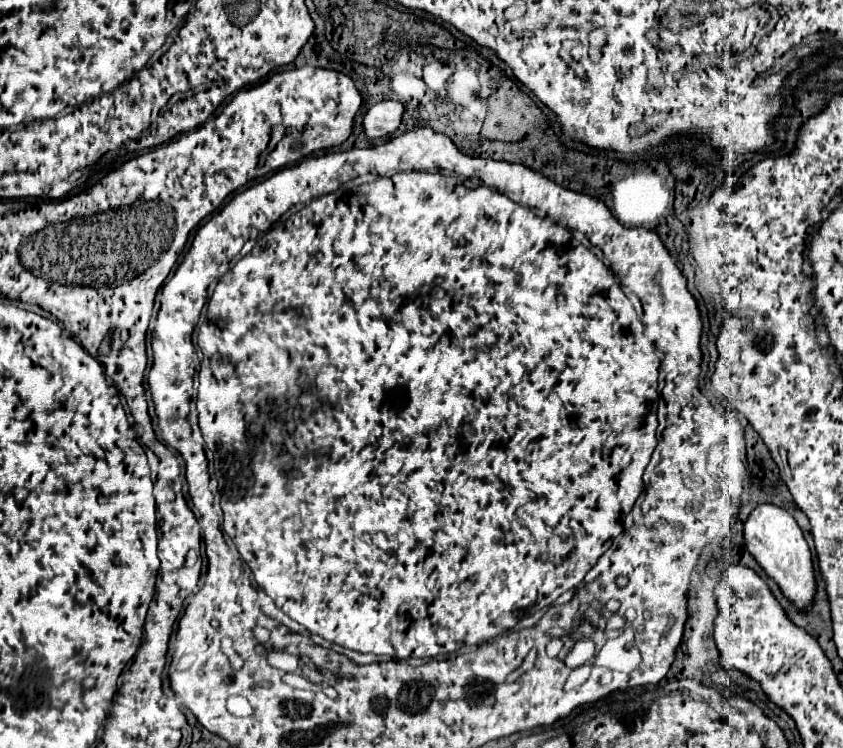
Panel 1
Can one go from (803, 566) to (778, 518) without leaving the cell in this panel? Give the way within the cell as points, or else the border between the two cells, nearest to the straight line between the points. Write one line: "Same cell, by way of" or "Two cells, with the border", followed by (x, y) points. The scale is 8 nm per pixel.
Same cell, by way of (787, 546)

